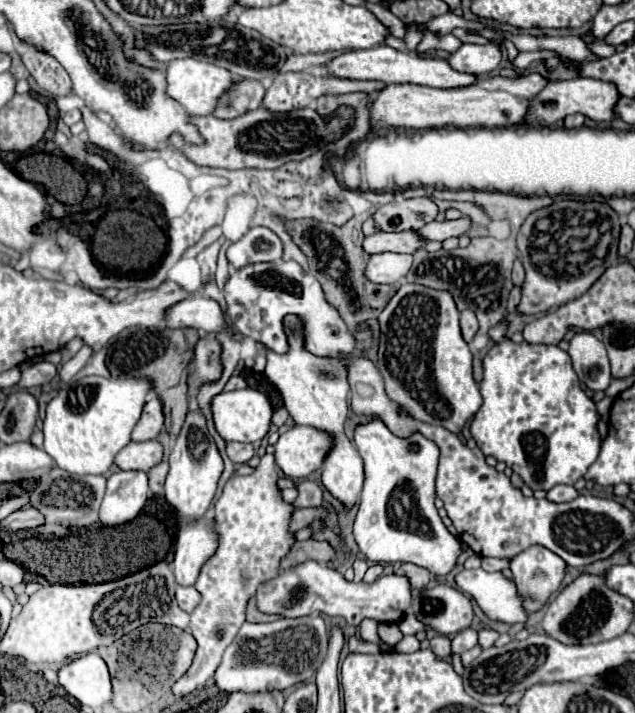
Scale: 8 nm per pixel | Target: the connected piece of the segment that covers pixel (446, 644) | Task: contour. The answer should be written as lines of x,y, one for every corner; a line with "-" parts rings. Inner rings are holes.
434,635
432,639
430,639
430,649
434,651
434,655
436,657
440,657
440,659
448,659
450,657
450,637
446,637
446,635

